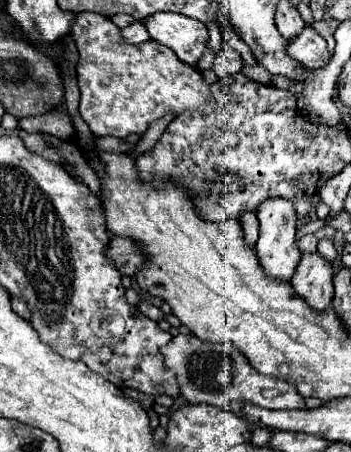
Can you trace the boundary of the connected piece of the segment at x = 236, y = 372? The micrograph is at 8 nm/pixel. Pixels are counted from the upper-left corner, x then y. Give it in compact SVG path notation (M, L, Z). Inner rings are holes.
M176 335L176 337L172 337L172 341L168 345L162 347L162 355L164 355L166 367L176 373L180 393L182 393L182 397L186 397L188 403L216 405L238 417L242 417L242 407L246 403L258 405L264 409L306 409L304 397L298 395L298 391L294 391L294 387L290 387L290 383L286 383L284 379L278 379L278 377L260 375L258 371L254 371L254 367L250 367L248 359L230 345L202 341L202 339L196 339L194 335ZM264 389L266 391L278 389L280 395L276 395L274 399L268 399L262 393Z

